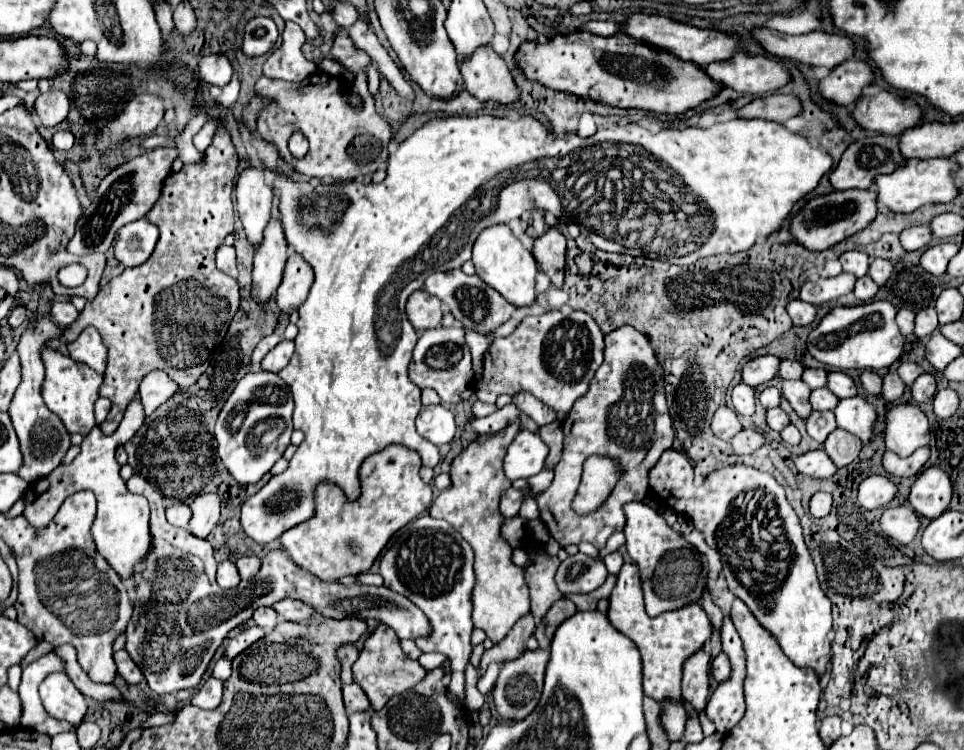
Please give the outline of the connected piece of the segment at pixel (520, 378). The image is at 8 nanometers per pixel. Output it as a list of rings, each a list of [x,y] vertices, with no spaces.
[[[548,310],[542,316],[526,316],[514,334],[498,338],[484,352],[484,368],[476,378],[476,398],[494,404],[500,394],[532,392],[564,418],[576,398],[584,396],[588,382],[602,364],[604,332],[586,312],[562,314]]]

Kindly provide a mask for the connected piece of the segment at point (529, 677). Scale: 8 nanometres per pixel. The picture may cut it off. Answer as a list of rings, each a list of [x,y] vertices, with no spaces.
[[[538,648],[538,650],[526,650],[520,658],[506,662],[502,666],[496,686],[494,686],[494,702],[502,718],[510,722],[518,722],[526,718],[530,710],[536,708],[540,694],[542,694],[542,680],[544,680],[544,670],[546,670],[548,660],[550,660],[550,650]]]

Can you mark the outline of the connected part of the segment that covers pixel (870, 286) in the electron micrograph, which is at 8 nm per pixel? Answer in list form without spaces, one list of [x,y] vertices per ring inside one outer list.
[[[864,276],[856,282],[856,288],[854,288],[854,294],[860,302],[870,302],[878,292],[878,284],[870,278],[870,276]]]

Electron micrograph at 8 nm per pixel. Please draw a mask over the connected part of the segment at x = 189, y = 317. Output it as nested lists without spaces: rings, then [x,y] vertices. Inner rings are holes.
[[[222,126],[214,134],[214,140],[208,146],[202,162],[186,164],[180,172],[172,172],[164,180],[158,202],[146,214],[146,220],[160,228],[160,240],[152,256],[136,268],[126,268],[120,276],[112,278],[106,286],[102,286],[98,298],[86,302],[86,308],[63,334],[66,343],[69,344],[76,340],[84,327],[94,326],[100,332],[104,344],[108,346],[108,366],[104,372],[100,396],[106,396],[112,402],[112,410],[108,418],[100,424],[100,430],[104,434],[116,432],[126,406],[136,396],[138,386],[148,372],[164,370],[178,384],[178,388],[190,388],[196,382],[196,378],[200,378],[204,370],[210,366],[210,356],[214,348],[226,336],[226,330],[238,310],[240,294],[238,282],[216,268],[214,252],[224,242],[224,238],[234,230],[232,188],[236,180],[238,162],[240,160],[234,150],[230,132],[226,130],[226,126]]]

